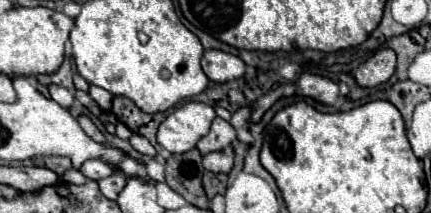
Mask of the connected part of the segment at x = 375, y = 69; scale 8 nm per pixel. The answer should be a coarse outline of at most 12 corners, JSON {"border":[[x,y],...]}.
{"border":[[379,49],[359,65],[361,87],[385,83],[395,73],[393,49]]}

